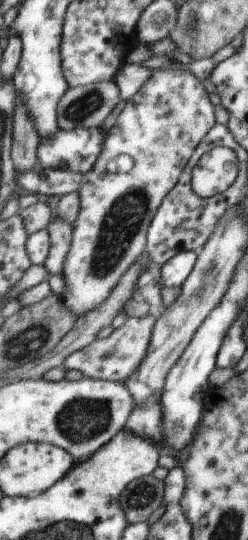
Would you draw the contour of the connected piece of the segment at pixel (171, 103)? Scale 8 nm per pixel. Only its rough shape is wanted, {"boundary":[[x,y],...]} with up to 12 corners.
{"boundary":[[185,65],[152,70],[82,176],[61,272],[106,301],[216,124]]}

